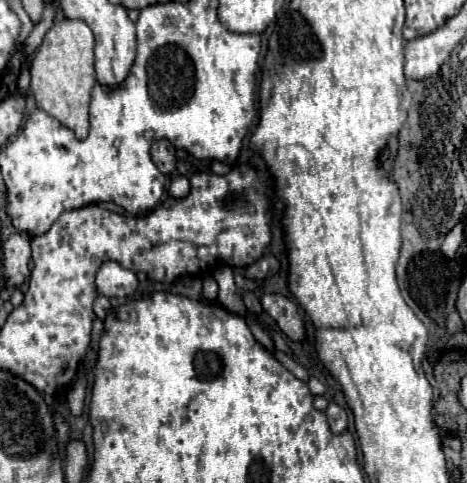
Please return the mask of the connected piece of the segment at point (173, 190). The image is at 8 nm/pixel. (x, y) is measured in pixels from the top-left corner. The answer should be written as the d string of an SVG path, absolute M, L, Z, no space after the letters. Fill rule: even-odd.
M175 176L169 188L169 194L175 198L183 198L187 196L187 192L189 192L189 180L185 176Z

